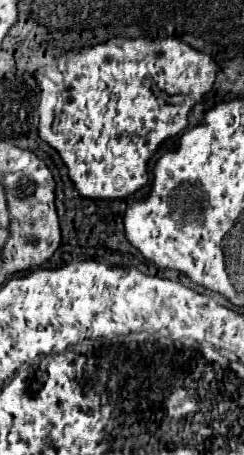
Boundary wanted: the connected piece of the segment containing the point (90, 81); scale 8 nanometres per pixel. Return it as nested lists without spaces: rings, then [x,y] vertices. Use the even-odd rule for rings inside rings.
[[[112,38],[112,40],[106,40],[102,44],[96,44],[92,48],[84,48],[76,54],[68,54],[64,62],[58,64],[58,72],[62,74],[62,82],[54,82],[50,78],[42,78],[40,72],[34,72],[34,80],[38,84],[38,90],[40,90],[40,104],[38,104],[38,136],[48,142],[62,158],[62,162],[66,164],[68,168],[68,176],[74,184],[74,188],[78,190],[78,194],[86,200],[124,200],[132,194],[136,194],[138,190],[142,190],[148,180],[150,180],[150,174],[148,174],[148,162],[150,158],[162,148],[162,144],[174,136],[180,136],[184,132],[184,128],[188,126],[188,114],[190,110],[204,102],[206,94],[212,90],[214,86],[214,78],[216,78],[216,72],[218,72],[218,62],[208,56],[208,54],[202,54],[198,50],[194,50],[190,44],[186,42],[180,42],[176,38]]]

